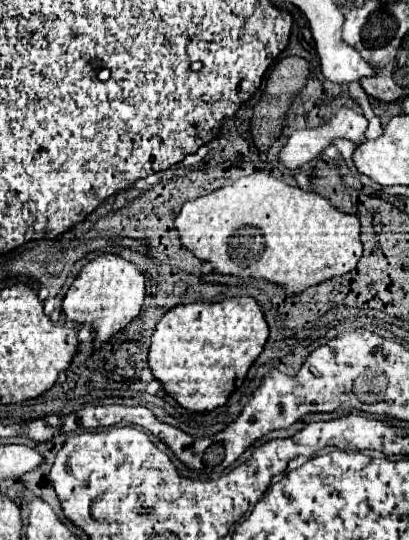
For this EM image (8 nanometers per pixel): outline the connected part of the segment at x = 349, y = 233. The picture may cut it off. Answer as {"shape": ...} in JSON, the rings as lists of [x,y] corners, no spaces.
{"shape":[[[251,174],[235,180],[233,184],[209,192],[197,200],[187,202],[175,218],[181,242],[197,258],[211,262],[215,272],[235,274],[241,278],[265,278],[275,284],[283,284],[287,294],[297,294],[307,286],[319,284],[335,276],[343,276],[357,266],[363,254],[359,240],[359,218],[355,214],[341,212],[321,194],[289,186],[269,174]]]}

